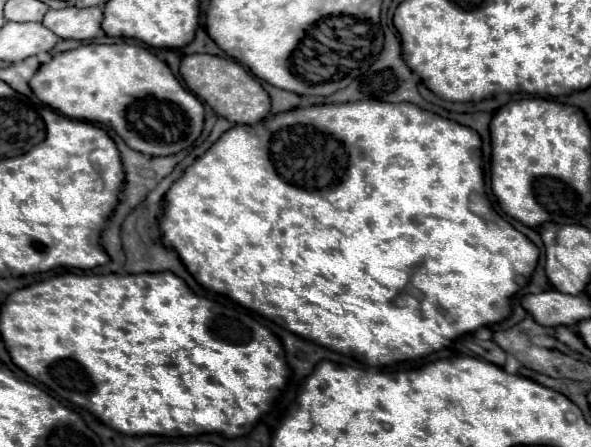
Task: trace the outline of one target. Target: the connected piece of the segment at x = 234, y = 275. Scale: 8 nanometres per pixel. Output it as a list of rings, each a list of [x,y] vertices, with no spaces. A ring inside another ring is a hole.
[[[359,100],[359,102],[347,102],[347,104],[313,104],[313,106],[305,106],[305,108],[299,106],[299,108],[281,112],[281,114],[269,114],[267,118],[259,120],[253,126],[233,126],[203,156],[199,156],[181,174],[179,180],[173,182],[173,186],[167,190],[167,194],[163,198],[163,210],[161,210],[161,216],[159,216],[157,222],[159,222],[159,230],[161,230],[161,236],[163,236],[165,248],[173,248],[179,254],[181,262],[185,264],[185,268],[193,274],[193,278],[203,288],[207,288],[211,292],[217,292],[217,294],[223,294],[223,296],[229,296],[231,300],[235,300],[243,308],[249,308],[249,310],[275,322],[277,325],[287,328],[289,332],[295,332],[295,334],[299,334],[299,336],[303,336],[307,340],[313,340],[313,342],[317,342],[317,344],[321,344],[325,348],[331,348],[331,350],[337,350],[337,352],[361,354],[369,364],[373,364],[373,367],[378,369],[382,369],[387,364],[403,362],[403,360],[423,358],[423,356],[427,356],[431,352],[437,352],[437,350],[449,346],[461,334],[473,332],[473,330],[489,326],[489,324],[497,324],[503,318],[507,318],[509,312],[511,312],[509,298],[515,292],[519,292],[529,282],[531,272],[535,270],[537,258],[539,258],[537,246],[527,236],[517,232],[509,222],[505,222],[497,212],[493,212],[487,206],[485,192],[483,192],[483,172],[481,172],[481,136],[473,128],[469,128],[469,126],[463,126],[459,122],[441,118],[441,116],[437,116],[437,114],[433,114],[429,110],[423,110],[423,108],[419,108],[419,106],[411,104],[411,102],[391,104],[391,102],[381,102],[381,100]]]

